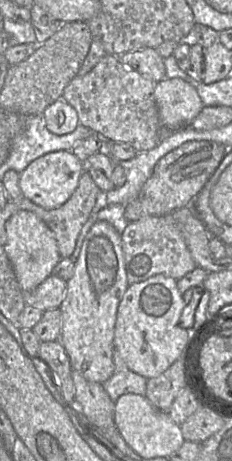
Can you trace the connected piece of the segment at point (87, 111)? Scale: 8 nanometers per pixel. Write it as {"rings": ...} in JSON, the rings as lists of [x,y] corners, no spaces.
{"rings":[[[104,55],[85,75],[76,75],[65,87],[62,97],[77,111],[80,124],[113,143],[128,143],[137,152],[155,148],[173,132],[160,122],[154,98],[157,82],[129,69],[119,56]]]}

